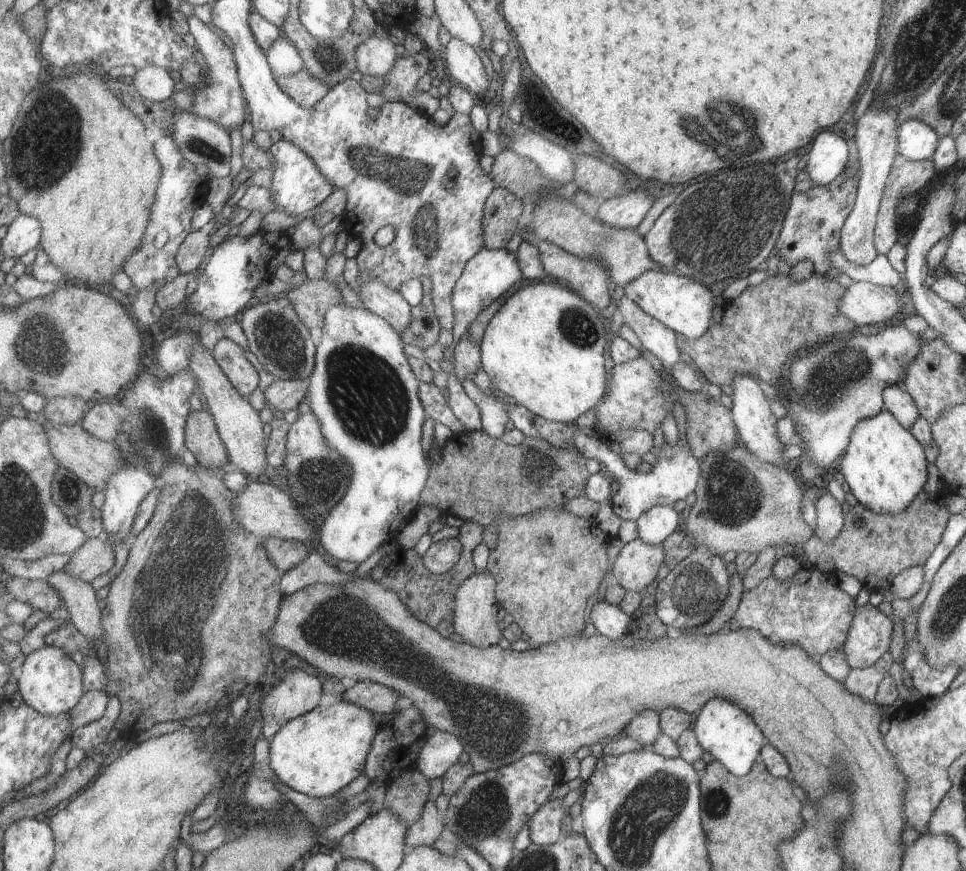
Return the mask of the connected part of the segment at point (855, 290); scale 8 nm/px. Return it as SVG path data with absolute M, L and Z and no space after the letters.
M851 282L845 288L845 294L839 300L837 310L841 316L849 318L851 324L855 324L855 326L881 324L885 320L891 320L899 312L899 298L895 294L895 288L883 288L883 286L873 286L873 284L865 284L865 282Z

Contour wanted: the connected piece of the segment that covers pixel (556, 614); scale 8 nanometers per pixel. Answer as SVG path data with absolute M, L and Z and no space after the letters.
M541 508L535 514L515 518L499 528L499 542L497 548L489 552L487 572L491 572L499 584L497 600L501 610L511 614L513 622L525 630L531 638L531 648L549 646L565 638L579 638L583 634L589 598L599 592L599 584L609 566L607 548L611 540L613 532L603 530L597 520L553 508Z

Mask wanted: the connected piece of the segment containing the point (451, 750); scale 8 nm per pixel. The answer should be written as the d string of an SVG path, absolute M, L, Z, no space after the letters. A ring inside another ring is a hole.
M435 732L417 756L417 770L429 780L443 778L449 768L467 758L467 746L449 732Z

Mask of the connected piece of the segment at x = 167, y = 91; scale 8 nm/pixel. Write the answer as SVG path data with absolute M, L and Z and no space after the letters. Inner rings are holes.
M145 66L137 72L133 82L141 98L149 102L167 102L171 100L173 92L177 92L177 84L169 70L161 66Z

